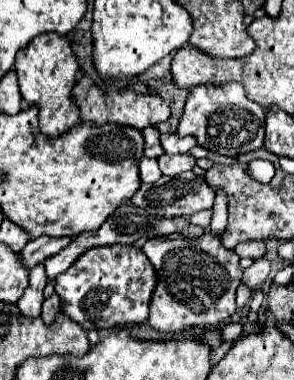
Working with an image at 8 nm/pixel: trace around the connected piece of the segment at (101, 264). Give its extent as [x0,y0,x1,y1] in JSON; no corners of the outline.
[56,245,156,331]

